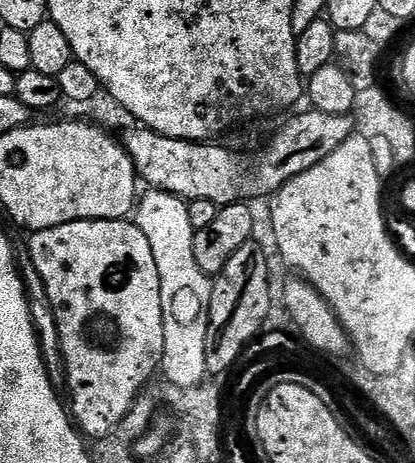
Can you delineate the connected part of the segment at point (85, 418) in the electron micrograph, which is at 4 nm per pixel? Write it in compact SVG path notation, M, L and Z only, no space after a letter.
M126 219L72 221L64 225L56 225L52 229L33 232L29 236L28 242L32 261L35 262L36 270L40 273L41 280L44 281L44 288L48 291L48 298L55 311L56 329L59 331L59 345L62 349L69 387L68 399L74 402L74 407L72 406L73 422L80 428L83 436L107 435L132 409L134 398L141 392L141 387L149 384L155 378L164 353L164 313L160 301L160 269L156 269L156 257L152 257L152 245L148 245L148 237L144 237L144 233L140 233L137 222Z

